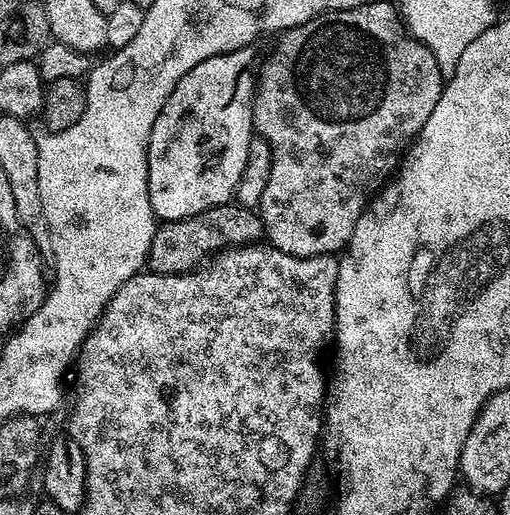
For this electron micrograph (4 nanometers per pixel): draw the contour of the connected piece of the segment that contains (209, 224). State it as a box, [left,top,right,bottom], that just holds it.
[148,202,264,273]

